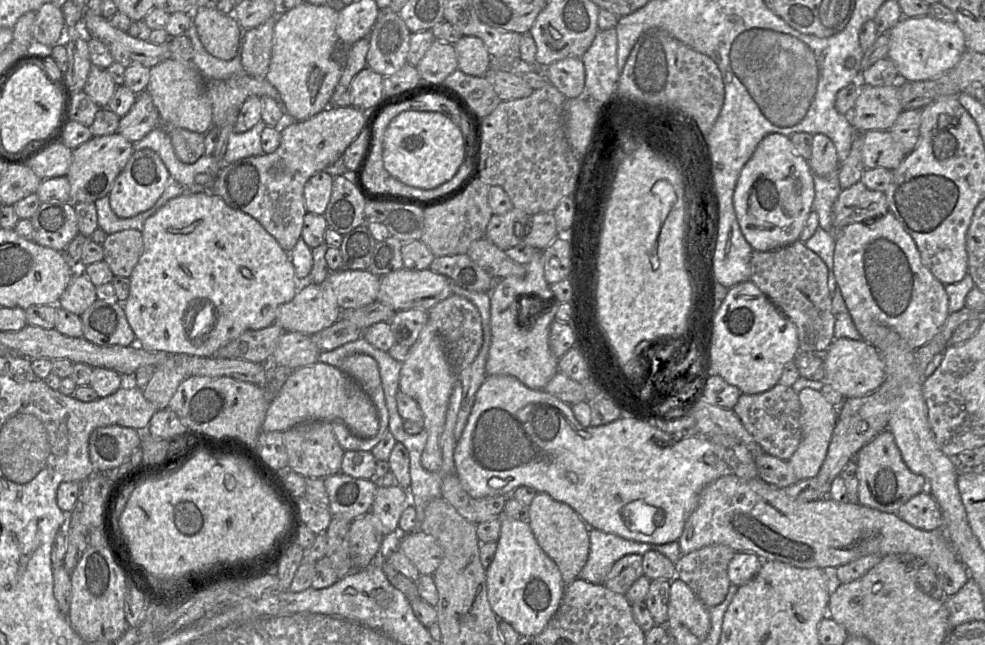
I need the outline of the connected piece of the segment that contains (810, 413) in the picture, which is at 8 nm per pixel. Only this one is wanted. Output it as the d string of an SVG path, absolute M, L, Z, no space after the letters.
M804 388L798 394L801 403L800 424L802 440L798 449L788 460L798 480L816 477L826 458L838 419L838 408L829 403L821 391Z

